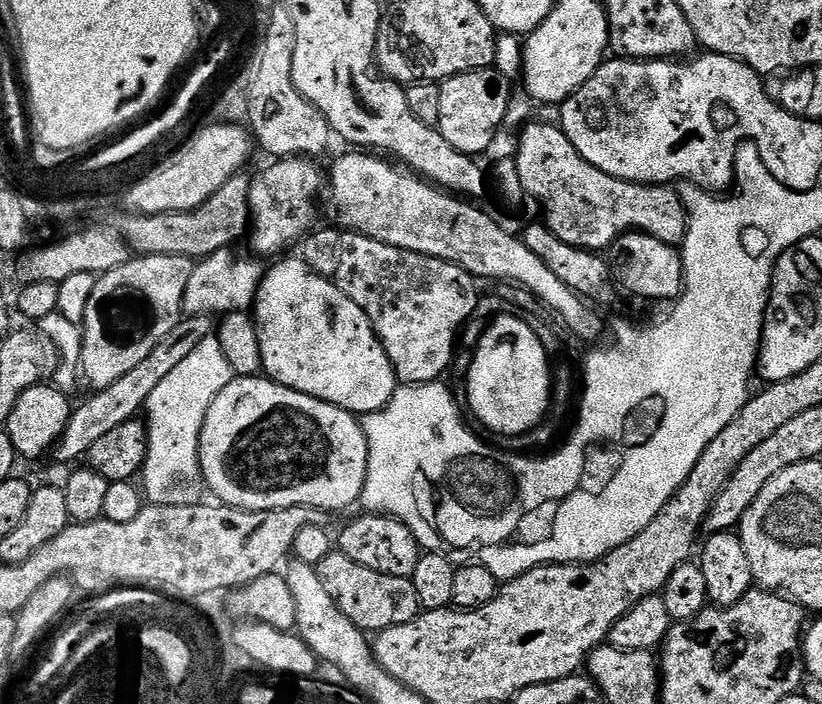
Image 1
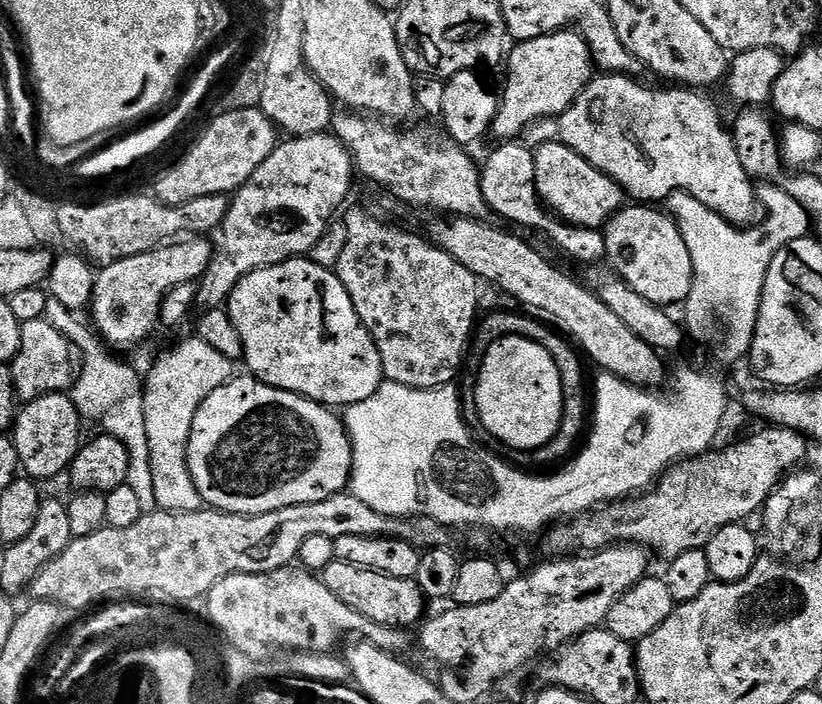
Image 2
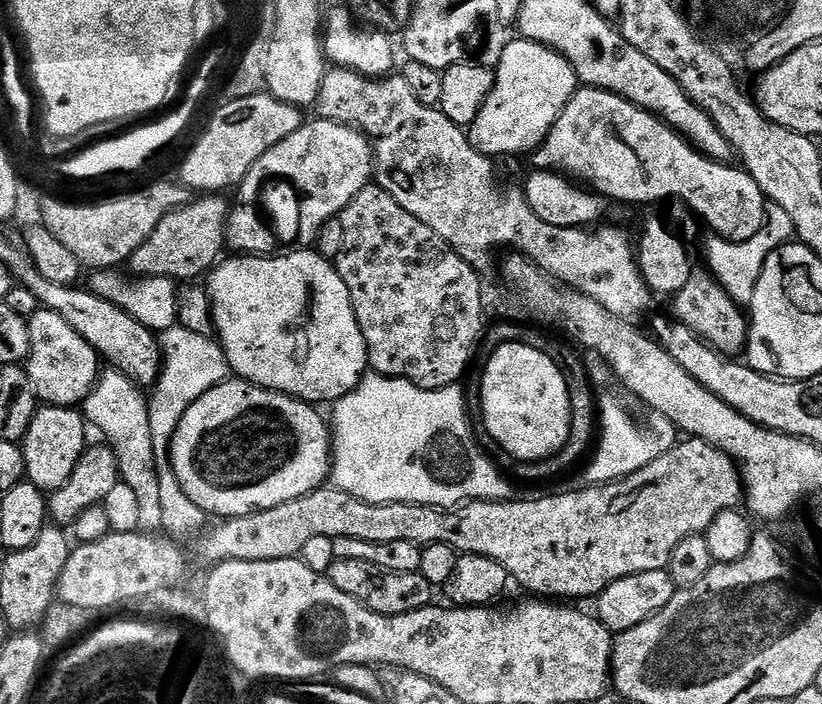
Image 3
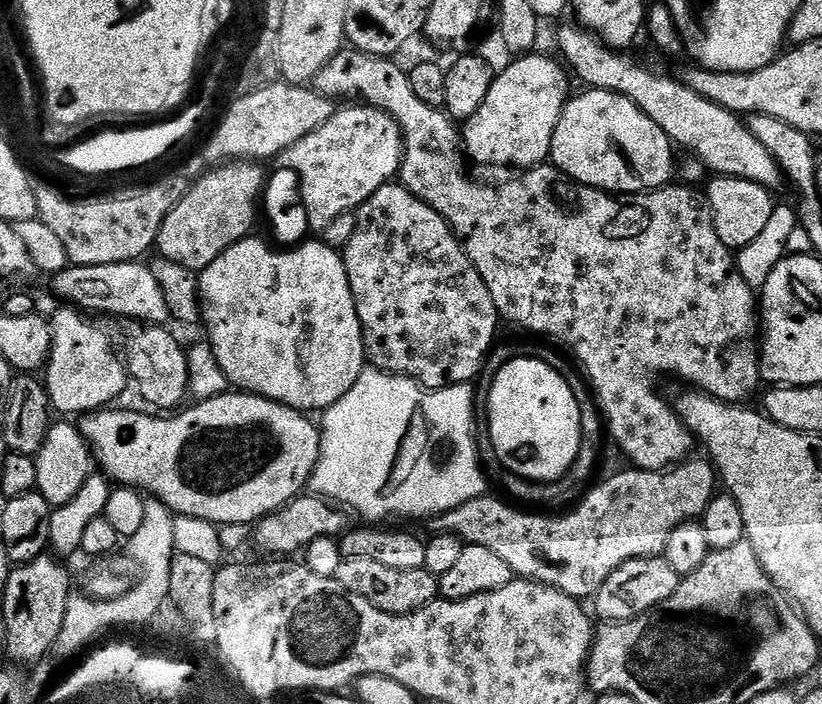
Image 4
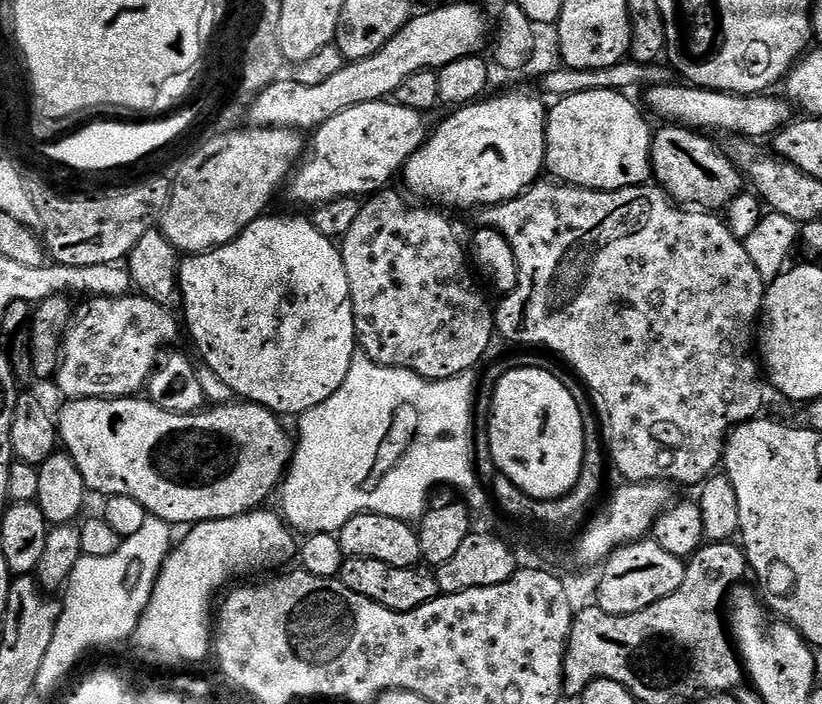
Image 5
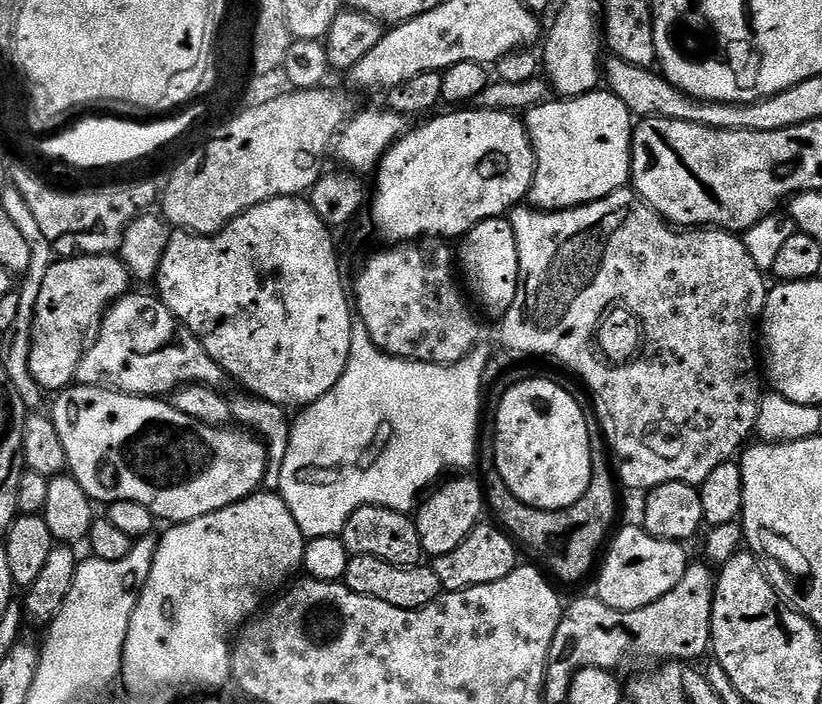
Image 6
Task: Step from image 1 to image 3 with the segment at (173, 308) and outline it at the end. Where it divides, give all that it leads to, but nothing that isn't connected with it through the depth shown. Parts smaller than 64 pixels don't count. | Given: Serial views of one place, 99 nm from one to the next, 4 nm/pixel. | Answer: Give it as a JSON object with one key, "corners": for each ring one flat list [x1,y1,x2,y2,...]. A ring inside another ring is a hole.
{"corners":[[204,194,182,208,167,212,154,234,134,250,131,271,140,278,165,276,177,282,192,282,195,276,203,277,221,259,220,251,226,248,224,235,228,229,230,204,224,198,220,194]]}

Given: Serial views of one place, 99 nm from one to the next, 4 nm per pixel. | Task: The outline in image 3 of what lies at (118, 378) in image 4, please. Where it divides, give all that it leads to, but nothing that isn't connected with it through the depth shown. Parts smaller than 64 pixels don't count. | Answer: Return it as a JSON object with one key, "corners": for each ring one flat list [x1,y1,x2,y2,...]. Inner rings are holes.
{"corners":[[41,307,39,312,27,317,30,330,30,350,26,361,26,371,30,386,41,405,53,408,76,408,92,393,102,371,100,355,54,310]]}

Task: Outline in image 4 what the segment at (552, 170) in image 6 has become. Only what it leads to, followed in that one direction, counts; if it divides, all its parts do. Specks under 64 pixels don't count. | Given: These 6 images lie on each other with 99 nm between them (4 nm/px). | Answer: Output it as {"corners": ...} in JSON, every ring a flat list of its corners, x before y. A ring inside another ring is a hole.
{"corners":[[593,88,584,90,581,96,573,95,565,104,554,130,550,160,557,173,564,175,565,172,570,179,577,180,577,185,609,194,635,194,669,187,673,183,672,171,676,168,675,154,672,139,653,120,646,118,637,104,617,92]]}

